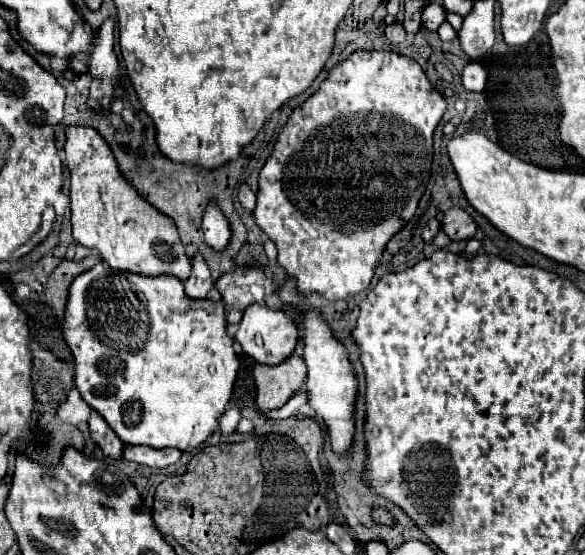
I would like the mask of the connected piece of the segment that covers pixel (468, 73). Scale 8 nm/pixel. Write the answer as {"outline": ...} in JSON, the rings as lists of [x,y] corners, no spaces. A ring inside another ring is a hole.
{"outline":[[[469,62],[463,68],[461,84],[463,84],[465,90],[469,90],[469,92],[481,92],[485,88],[485,82],[487,82],[487,72],[485,72],[485,68],[479,62]]]}

